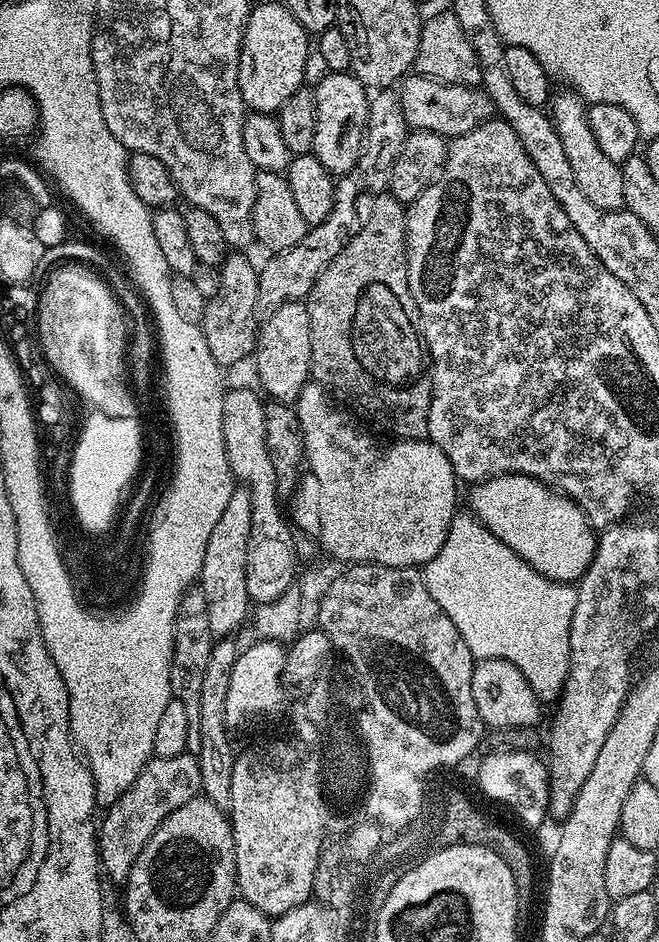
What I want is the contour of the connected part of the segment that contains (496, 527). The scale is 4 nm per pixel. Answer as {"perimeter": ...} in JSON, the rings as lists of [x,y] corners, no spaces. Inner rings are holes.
{"perimeter":[[[514,474],[492,476],[489,480],[473,483],[471,488],[467,507],[503,544],[510,546],[510,550],[518,553],[531,568],[538,570],[546,578],[561,582],[579,581],[594,558],[598,536],[586,514],[574,500],[534,478]]]}

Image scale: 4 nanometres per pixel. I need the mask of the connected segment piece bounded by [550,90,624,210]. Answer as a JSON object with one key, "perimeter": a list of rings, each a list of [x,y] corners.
{"perimeter":[[[571,90],[563,91],[557,91],[551,97],[550,115],[552,124],[558,132],[558,138],[562,140],[562,150],[566,150],[570,170],[574,170],[574,178],[578,178],[578,186],[582,189],[582,194],[586,194],[586,198],[590,198],[594,206],[602,210],[621,210],[624,208],[624,194],[620,165],[606,158],[602,146],[598,146],[594,138],[594,130],[590,130],[588,105],[584,103],[584,99]]]}

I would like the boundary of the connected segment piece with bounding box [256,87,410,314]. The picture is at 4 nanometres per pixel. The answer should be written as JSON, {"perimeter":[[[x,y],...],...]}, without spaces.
{"perimeter":[[[395,87],[373,91],[368,102],[368,129],[364,131],[364,148],[356,165],[336,180],[334,206],[326,222],[311,225],[302,242],[298,242],[298,246],[290,246],[290,250],[269,255],[269,260],[264,265],[259,265],[256,307],[261,313],[267,314],[286,302],[304,300],[307,297],[314,282],[318,282],[322,270],[326,270],[326,266],[330,266],[330,262],[338,258],[338,254],[356,231],[356,199],[365,194],[381,191],[387,185],[388,175],[392,173],[392,164],[398,158],[409,131],[406,118],[402,114],[399,91]]]}

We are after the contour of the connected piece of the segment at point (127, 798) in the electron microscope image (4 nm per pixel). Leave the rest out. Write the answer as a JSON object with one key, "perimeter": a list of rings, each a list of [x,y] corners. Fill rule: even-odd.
{"perimeter":[[[187,751],[174,758],[158,758],[153,756],[148,764],[134,778],[134,782],[122,794],[122,798],[107,805],[104,821],[98,824],[98,851],[100,866],[105,877],[112,880],[127,881],[130,870],[142,854],[142,846],[150,842],[150,834],[162,826],[162,822],[178,806],[186,806],[186,802],[201,795],[200,761],[193,753]]]}

